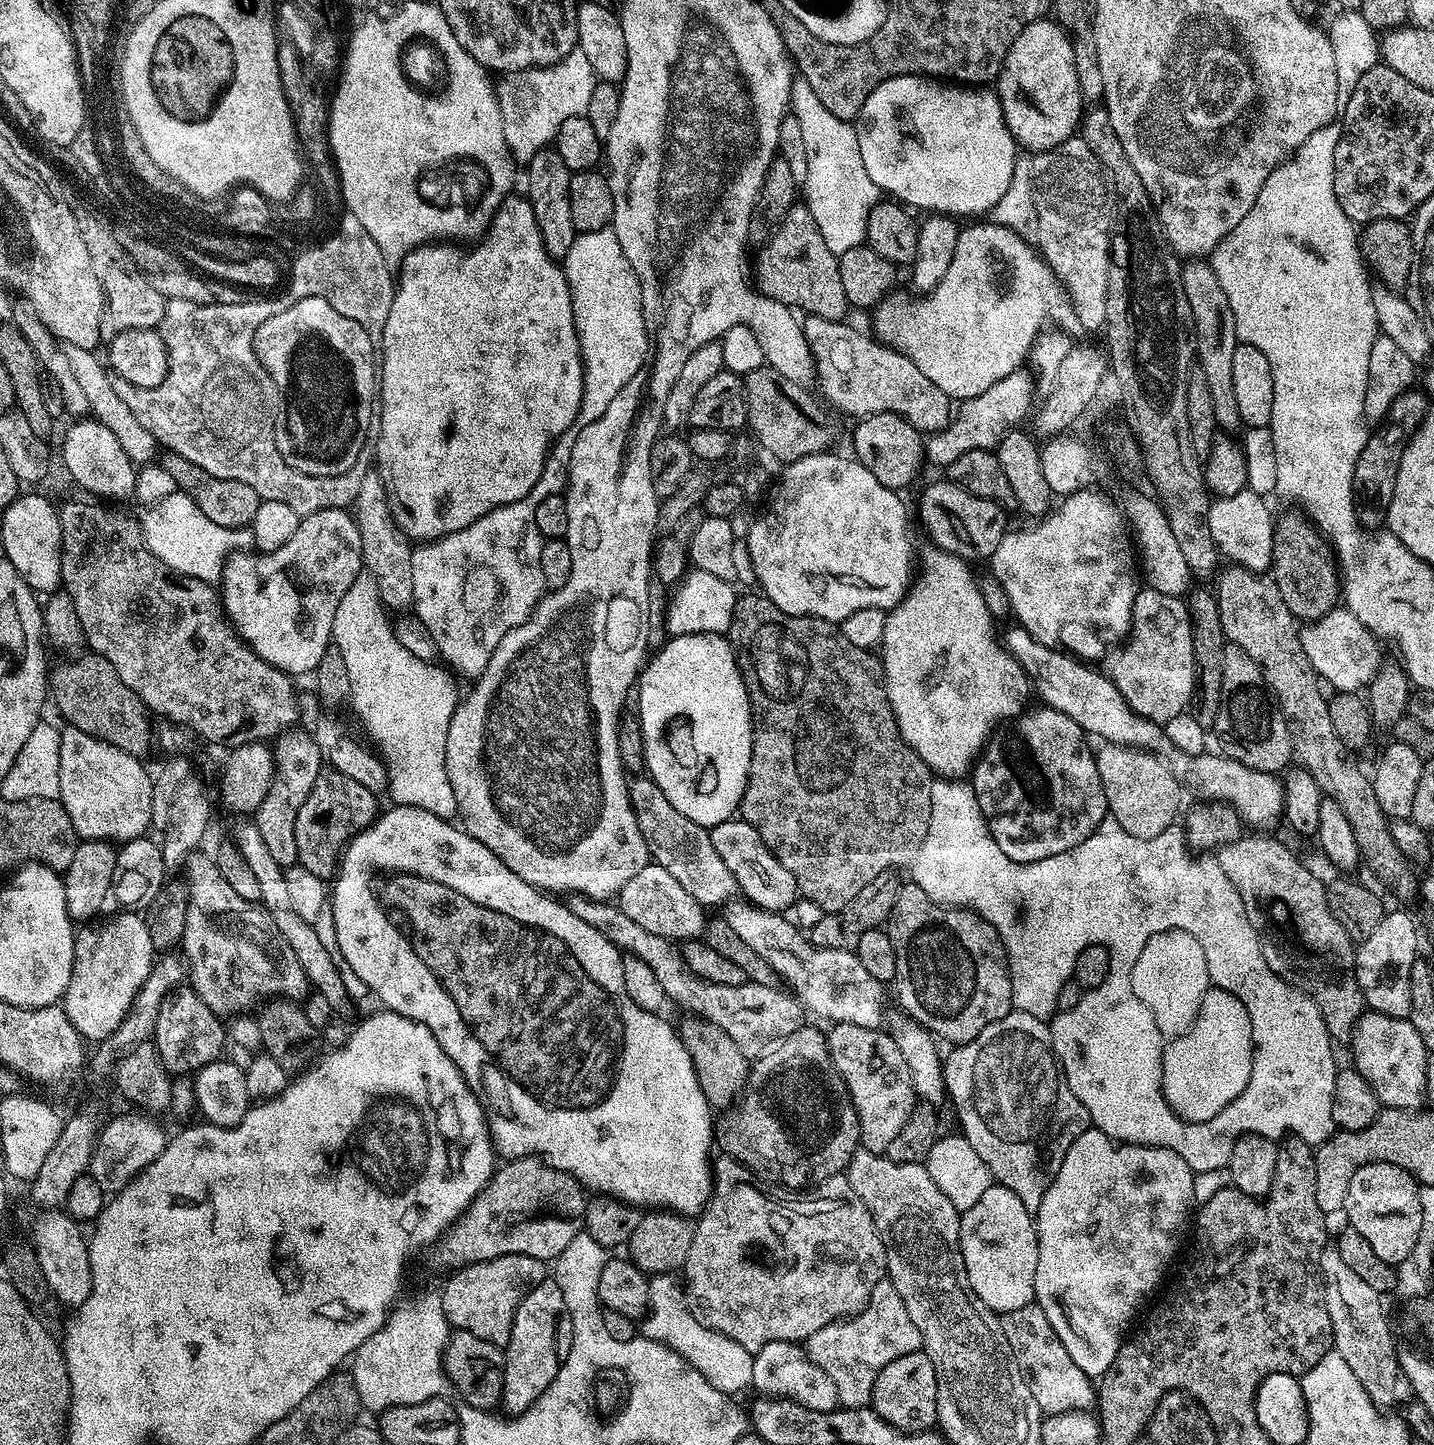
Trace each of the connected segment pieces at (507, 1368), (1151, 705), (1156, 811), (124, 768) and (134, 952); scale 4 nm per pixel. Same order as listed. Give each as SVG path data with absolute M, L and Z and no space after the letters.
M554 1278L541 1279L536 1287L525 1292L524 1297L520 1299L520 1304L514 1314L510 1338L502 1348L504 1354L504 1385L501 1388L500 1404L502 1408L508 1411L509 1417L515 1418L523 1414L534 1401L542 1398L542 1394L550 1386L550 1382L554 1382L562 1359L560 1336L567 1337L569 1332L566 1298L562 1298L562 1290L558 1290L558 1282Z
M1149 586L1141 587L1134 602L1132 627L1121 643L1125 644L1121 648L1109 647L1102 661L1103 671L1114 682L1114 686L1118 686L1122 698L1126 698L1132 710L1161 726L1168 724L1170 718L1185 712L1192 695L1198 692L1198 662L1194 658L1192 626L1187 603L1181 597L1159 593Z
M1109 743L1100 748L1095 751L1096 765L1106 792L1109 815L1131 837L1142 841L1150 841L1173 827L1180 806L1182 786L1167 763L1144 749Z
M65 725L61 729L58 799L69 814L79 839L123 844L149 831L153 775L143 764L139 757L102 742L78 727Z
M136 910L118 912L109 920L96 922L101 924L81 927L75 933L73 972L62 997L62 1007L72 1025L88 1042L107 1041L108 1036L118 1030L138 990L142 990L142 982L146 982L157 955L143 915Z

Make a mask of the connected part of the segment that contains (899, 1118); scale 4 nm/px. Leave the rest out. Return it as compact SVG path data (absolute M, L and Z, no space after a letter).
M832 1024L829 1029L826 1032L828 1049L848 1097L856 1107L863 1151L887 1153L890 1142L898 1138L918 1103L910 1066L906 1066L906 1058L898 1050L896 1037L880 1028Z

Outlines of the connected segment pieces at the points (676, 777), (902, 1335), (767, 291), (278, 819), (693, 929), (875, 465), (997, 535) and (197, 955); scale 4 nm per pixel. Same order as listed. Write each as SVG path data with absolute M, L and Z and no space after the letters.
M685 632L673 635L665 640L664 644L655 649L656 657L645 663L634 688L634 712L640 719L641 750L643 752L643 767L647 775L670 798L670 806L678 810L678 814L686 814L690 822L698 822L698 826L711 829L733 819L737 815L740 799L748 785L748 771L750 770L750 758L752 757L752 733L754 731L754 715L752 716L752 700L748 697L748 684L736 665L736 652L733 641L727 635L715 632Z
M887 1278L874 1286L864 1311L851 1318L837 1320L830 1326L822 1326L822 1330L810 1334L806 1341L807 1356L830 1376L840 1395L839 1403L845 1408L869 1407L879 1372L899 1356L921 1351L921 1348L918 1326L910 1322L902 1294L898 1294Z
M794 206L788 219L768 242L756 256L754 284L761 296L768 297L777 305L789 304L792 308L801 308L804 314L827 320L844 320L847 317L850 305L846 290L842 290L842 274L838 274L838 256L826 248L825 239L807 206Z
M304 730L282 732L274 740L276 774L272 778L272 785L268 793L255 810L254 823L258 834L262 834L262 842L266 842L267 849L274 857L274 862L278 862L281 866L293 863L296 855L294 818L298 818L298 810L301 808L302 802L306 802L306 794L310 794L310 790L322 770L320 748L316 745L316 740L315 735Z
M650 862L626 886L622 886L618 897L618 906L631 918L638 922L642 930L650 930L650 934L658 934L673 942L695 940L703 937L706 932L705 905L699 904L693 896L686 892L685 887L671 876L661 864Z
M883 412L882 414L874 414L873 416L865 416L855 421L856 429L852 432L852 448L855 459L862 462L862 466L866 466L866 470L870 470L870 474L874 474L874 478L878 478L878 482L882 482L882 486L893 490L904 490L904 487L911 482L916 476L916 471L920 468L920 463L925 463L924 455L925 441L922 434L910 422L906 422L906 418L902 418L893 412Z
M947 478L926 485L920 492L920 520L932 539L929 541L969 562L987 561L998 542L1002 542L1006 531L1004 512L1005 509L995 500L970 494Z
M193 854L187 859L188 909L186 926L179 942L183 959L186 961L186 980L193 990L221 1018L233 1018L255 1009L261 1002L273 998L303 1001L309 995L308 976L298 962L298 954L290 950L290 942L274 926L274 918L263 904L247 901L226 882L211 859Z

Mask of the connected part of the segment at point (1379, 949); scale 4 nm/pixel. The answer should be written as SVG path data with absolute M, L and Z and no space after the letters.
M1389 911L1374 934L1356 944L1356 977L1371 1011L1403 1020L1410 1014L1410 966L1418 959L1416 924L1404 912Z

